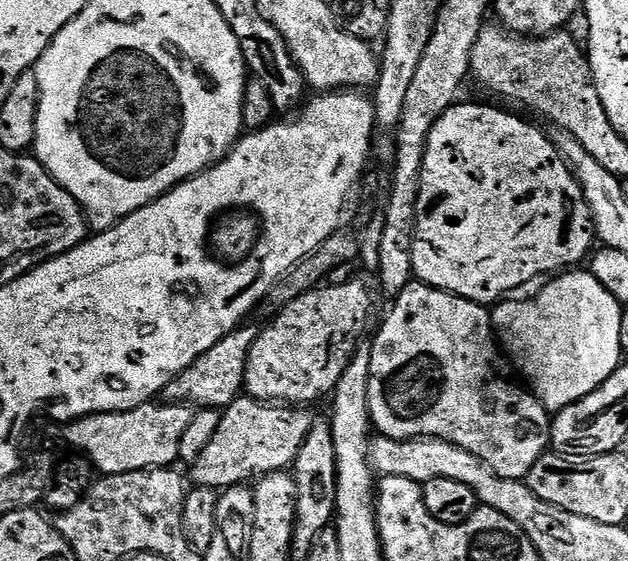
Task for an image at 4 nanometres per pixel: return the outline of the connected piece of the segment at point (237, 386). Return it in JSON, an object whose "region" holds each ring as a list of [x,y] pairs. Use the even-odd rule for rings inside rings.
{"region":[[[241,325],[231,334],[226,334],[221,342],[210,348],[210,352],[202,352],[202,356],[198,356],[198,360],[194,360],[194,364],[190,364],[186,372],[170,380],[162,395],[163,401],[168,404],[191,404],[196,408],[223,411],[241,397],[244,390],[246,360],[258,333],[257,327],[248,325]]]}

